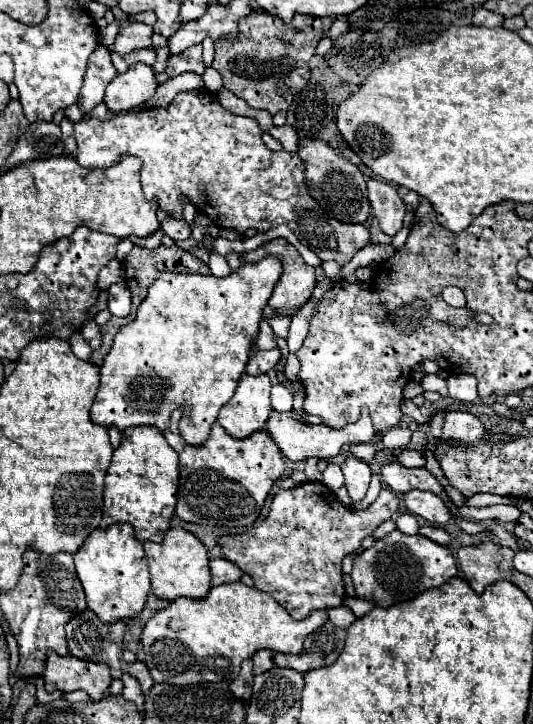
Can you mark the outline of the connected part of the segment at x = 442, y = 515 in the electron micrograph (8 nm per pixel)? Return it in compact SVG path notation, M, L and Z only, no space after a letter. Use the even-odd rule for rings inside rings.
M409 490L407 494L403 494L403 502L411 514L421 516L431 524L445 524L451 518L449 508L433 492Z

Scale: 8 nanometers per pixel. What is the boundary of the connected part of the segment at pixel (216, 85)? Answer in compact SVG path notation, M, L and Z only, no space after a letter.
M207 68L203 72L203 82L205 82L205 88L212 93L217 93L219 88L223 87L221 74L215 68Z

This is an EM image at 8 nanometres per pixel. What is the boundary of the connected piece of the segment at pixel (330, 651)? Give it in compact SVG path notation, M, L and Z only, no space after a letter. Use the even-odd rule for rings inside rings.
M325 622L319 630L309 634L305 638L303 652L293 656L293 654L275 654L273 662L275 666L283 668L295 668L299 672L331 666L337 656L341 654L345 646L345 630L335 628L331 622Z

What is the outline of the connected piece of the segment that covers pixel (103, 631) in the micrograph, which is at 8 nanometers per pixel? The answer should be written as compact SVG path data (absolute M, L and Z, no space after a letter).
M85 608L83 612L75 614L69 622L67 622L67 642L69 642L69 654L71 656L77 656L81 660L89 660L89 662L103 662L111 668L111 676L113 678L121 678L123 672L129 672L131 676L135 676L141 684L141 690L143 694L147 694L147 690L153 686L153 680L149 676L149 670L143 662L133 662L133 664L127 664L123 662L123 632L125 632L125 622L119 620L115 624L105 624L105 622L99 622L99 618L95 616L93 610Z

